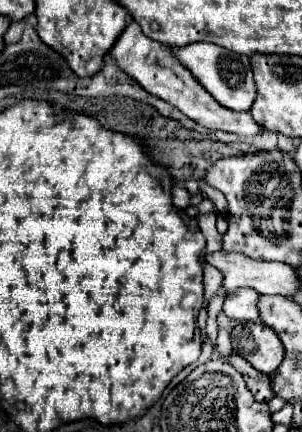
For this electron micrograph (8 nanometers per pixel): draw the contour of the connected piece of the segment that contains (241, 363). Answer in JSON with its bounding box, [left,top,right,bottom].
[230,354,274,402]

